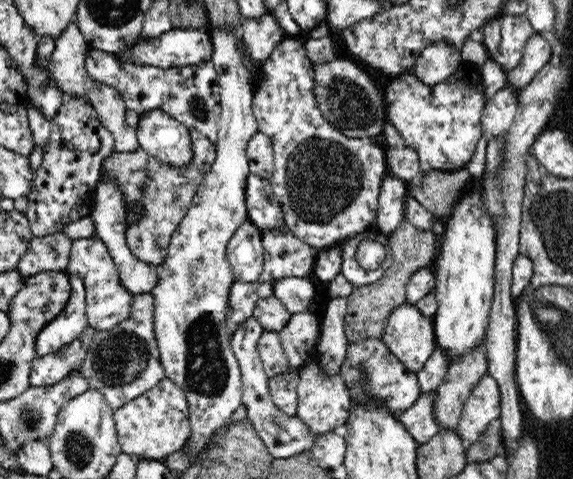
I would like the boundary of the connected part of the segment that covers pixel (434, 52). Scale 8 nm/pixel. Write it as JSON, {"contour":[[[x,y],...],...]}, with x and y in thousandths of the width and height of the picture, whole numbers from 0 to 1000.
{"contour":[[[766,84],[735,106],[721,150],[731,169],[759,177],[780,167],[801,140],[805,140],[805,104],[777,84]]]}

